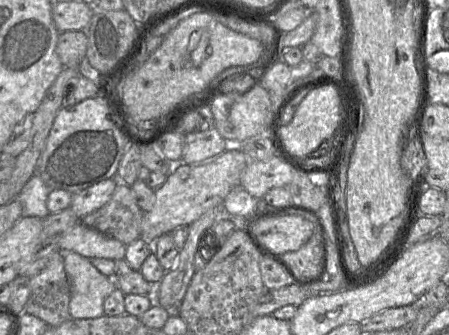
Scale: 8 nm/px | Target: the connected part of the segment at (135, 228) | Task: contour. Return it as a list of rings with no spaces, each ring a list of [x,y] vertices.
[[[117,182],[111,199],[81,222],[127,246],[141,237],[143,216],[144,212],[137,205],[131,187]]]

